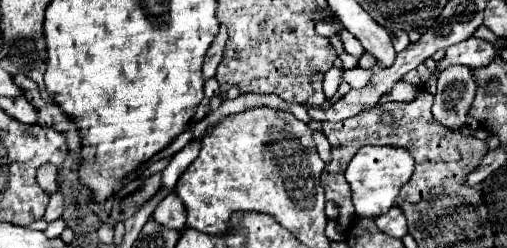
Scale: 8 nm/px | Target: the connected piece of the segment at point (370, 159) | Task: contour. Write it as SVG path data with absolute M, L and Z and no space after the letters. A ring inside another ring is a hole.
M362 146L346 170L346 182L352 188L352 202L356 216L376 218L394 206L400 188L410 180L414 172L414 162L408 150L388 148L388 146Z

